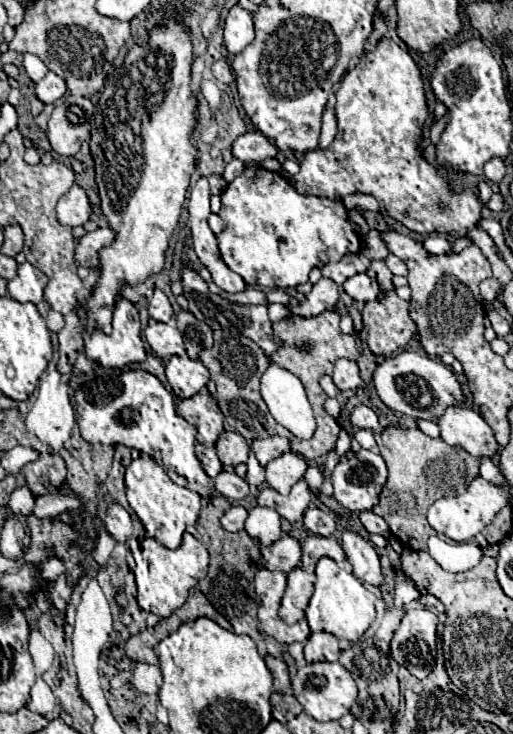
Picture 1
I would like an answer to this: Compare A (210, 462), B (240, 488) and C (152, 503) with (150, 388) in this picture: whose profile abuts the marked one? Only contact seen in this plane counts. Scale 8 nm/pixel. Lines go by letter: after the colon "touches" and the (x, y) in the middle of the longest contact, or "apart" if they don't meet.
A: touches (201, 462)
B: touches (214, 486)
C: touches (169, 476)

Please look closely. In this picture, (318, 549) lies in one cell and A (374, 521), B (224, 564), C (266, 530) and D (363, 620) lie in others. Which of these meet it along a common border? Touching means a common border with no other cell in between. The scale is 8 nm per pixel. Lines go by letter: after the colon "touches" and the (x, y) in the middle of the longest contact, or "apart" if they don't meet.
A: apart
B: apart
C: apart
D: touches (331, 559)

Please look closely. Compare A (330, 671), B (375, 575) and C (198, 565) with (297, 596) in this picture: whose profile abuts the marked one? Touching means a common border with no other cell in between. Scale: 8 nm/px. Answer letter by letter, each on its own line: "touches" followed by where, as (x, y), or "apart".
A: apart
B: apart
C: apart

